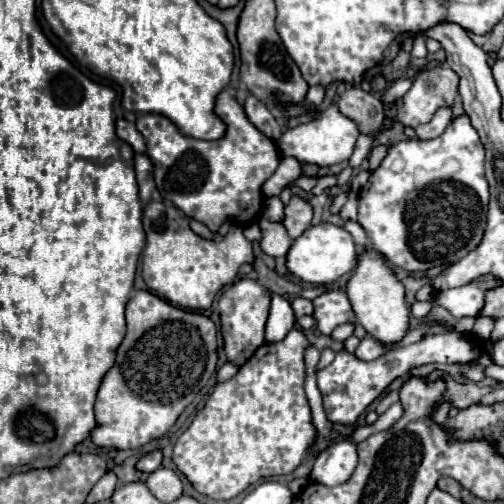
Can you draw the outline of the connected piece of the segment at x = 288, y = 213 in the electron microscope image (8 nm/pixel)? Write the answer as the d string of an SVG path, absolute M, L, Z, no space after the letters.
M291 196L291 202L285 206L285 220L283 226L291 238L299 238L311 224L313 210L307 200L299 196Z

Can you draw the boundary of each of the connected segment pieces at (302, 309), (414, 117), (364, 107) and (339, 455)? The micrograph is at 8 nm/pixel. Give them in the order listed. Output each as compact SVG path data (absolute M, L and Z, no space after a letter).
M297 296L291 306L293 306L297 318L301 318L303 314L313 314L313 304L311 304L311 300L305 300L305 298L299 298L299 296Z
M437 66L417 74L411 90L397 100L397 120L411 128L429 122L439 108L453 106L457 88L459 76L447 66Z
M359 86L347 88L347 94L341 94L337 104L345 116L357 122L363 134L375 132L383 124L383 102Z
M341 440L327 446L315 460L311 480L323 486L337 486L351 478L357 466L357 446L351 440Z

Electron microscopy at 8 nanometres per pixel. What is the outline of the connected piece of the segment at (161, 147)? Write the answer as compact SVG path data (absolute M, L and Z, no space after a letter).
M221 92L215 112L227 124L227 134L215 142L183 136L177 126L161 114L141 114L137 118L137 130L147 140L147 156L155 166L159 194L171 200L187 216L203 222L211 232L217 232L221 222L229 216L237 224L255 222L263 206L261 184L279 166L275 142L271 146L271 140L249 122L237 100L233 100L227 92Z

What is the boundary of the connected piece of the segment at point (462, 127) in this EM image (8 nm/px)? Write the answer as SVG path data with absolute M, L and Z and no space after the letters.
M463 114L433 140L405 140L393 144L381 164L371 172L365 188L359 190L359 224L371 238L373 248L393 266L409 272L425 272L435 266L447 266L475 250L485 232L489 186L485 178L485 148L479 134Z

